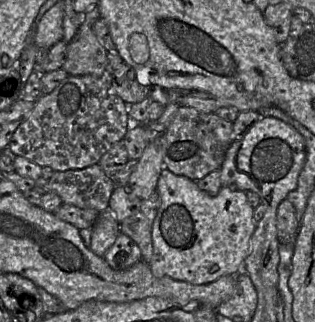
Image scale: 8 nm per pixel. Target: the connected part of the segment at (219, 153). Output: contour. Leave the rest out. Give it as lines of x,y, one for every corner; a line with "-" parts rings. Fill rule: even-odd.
180,106
175,117
161,134
161,153
164,167
176,175
198,181
207,174
220,170
227,150
233,142
233,123
214,113
201,113

